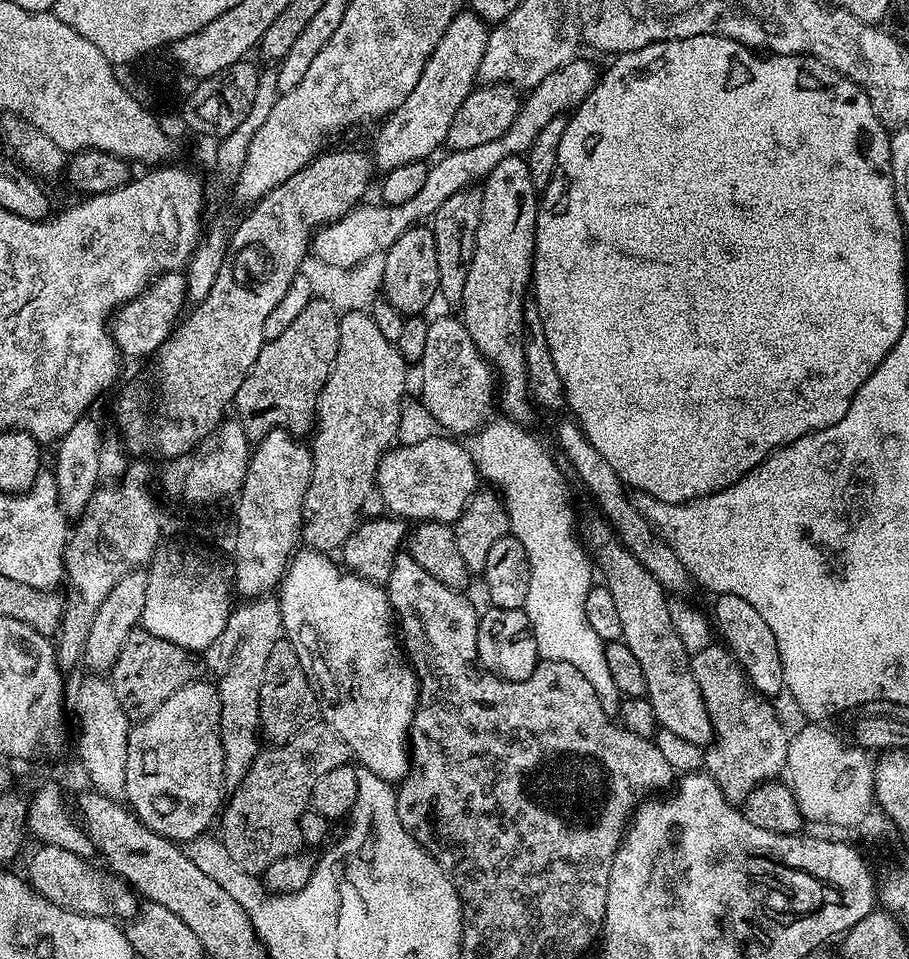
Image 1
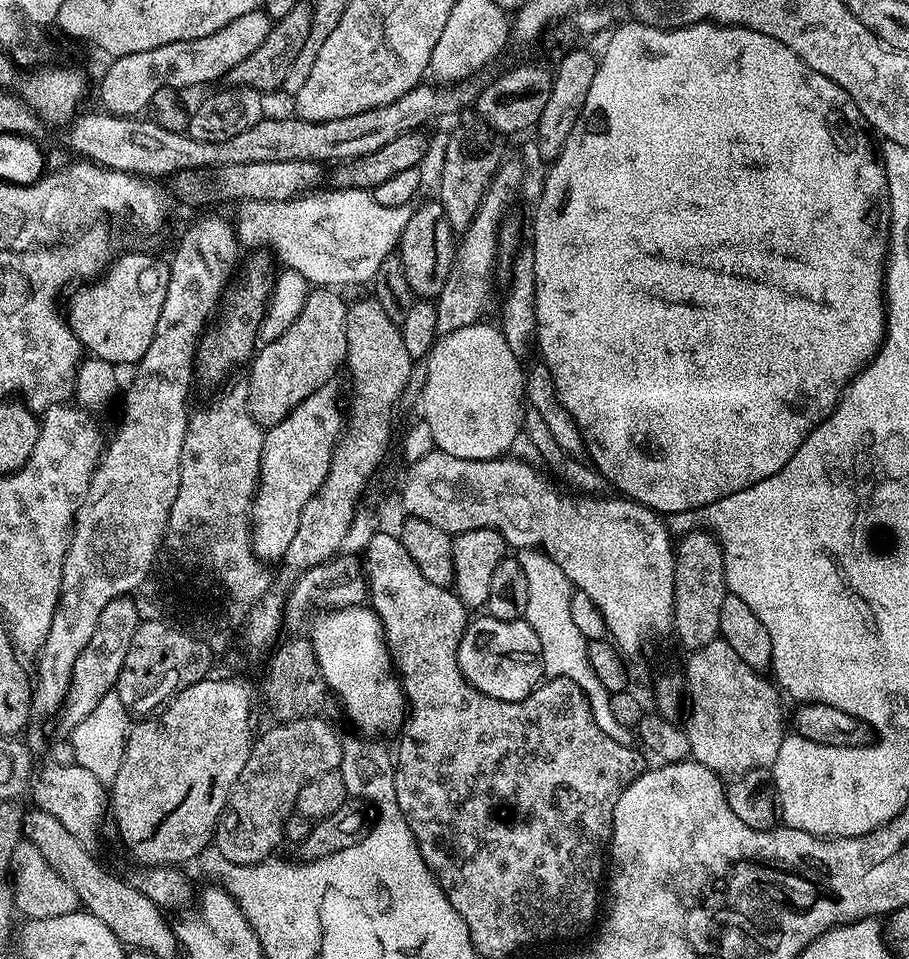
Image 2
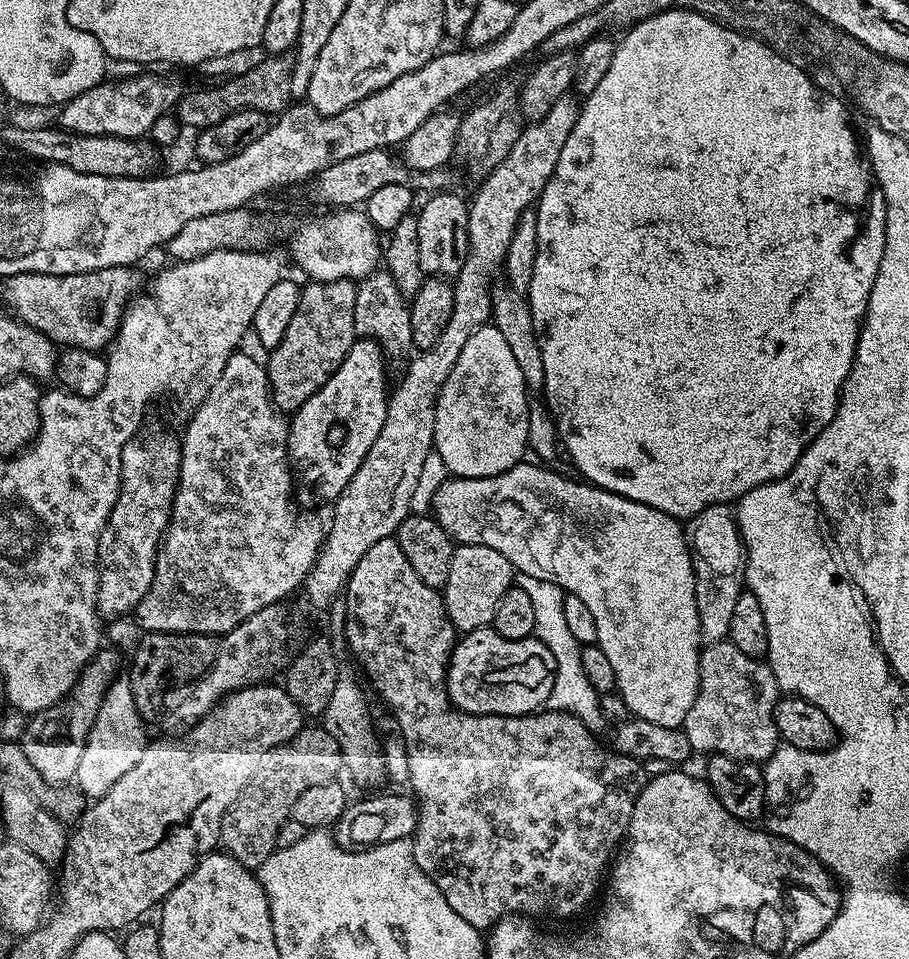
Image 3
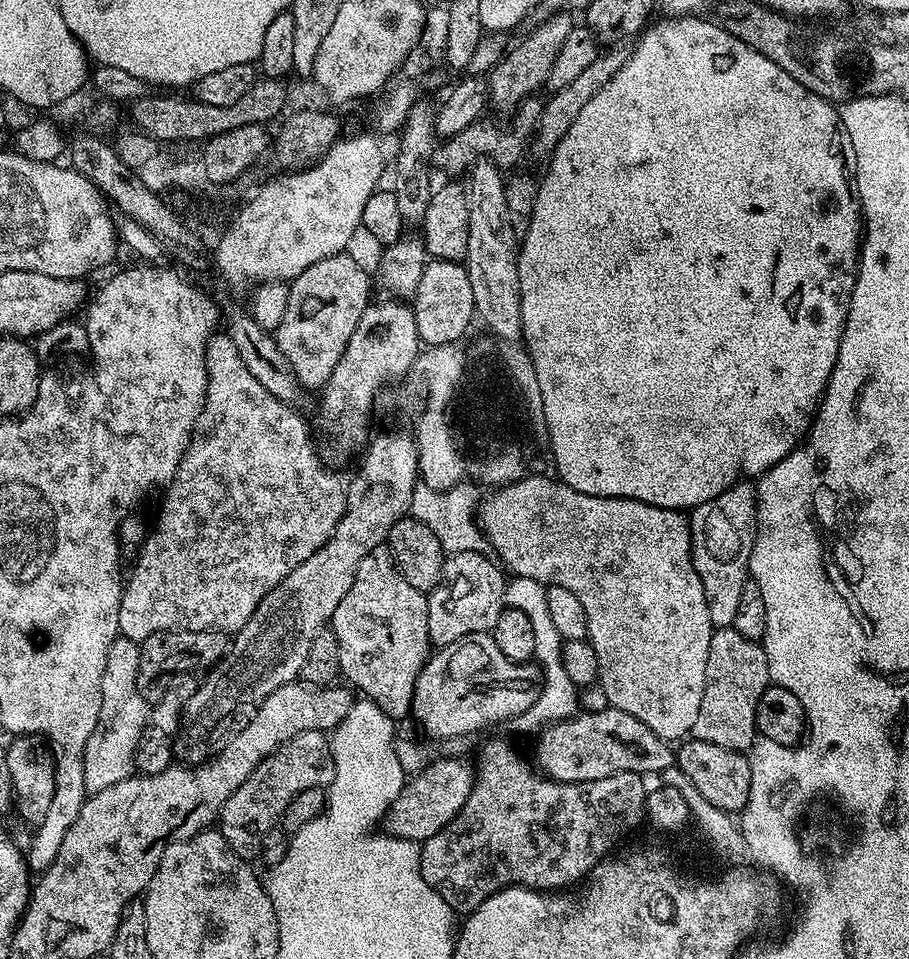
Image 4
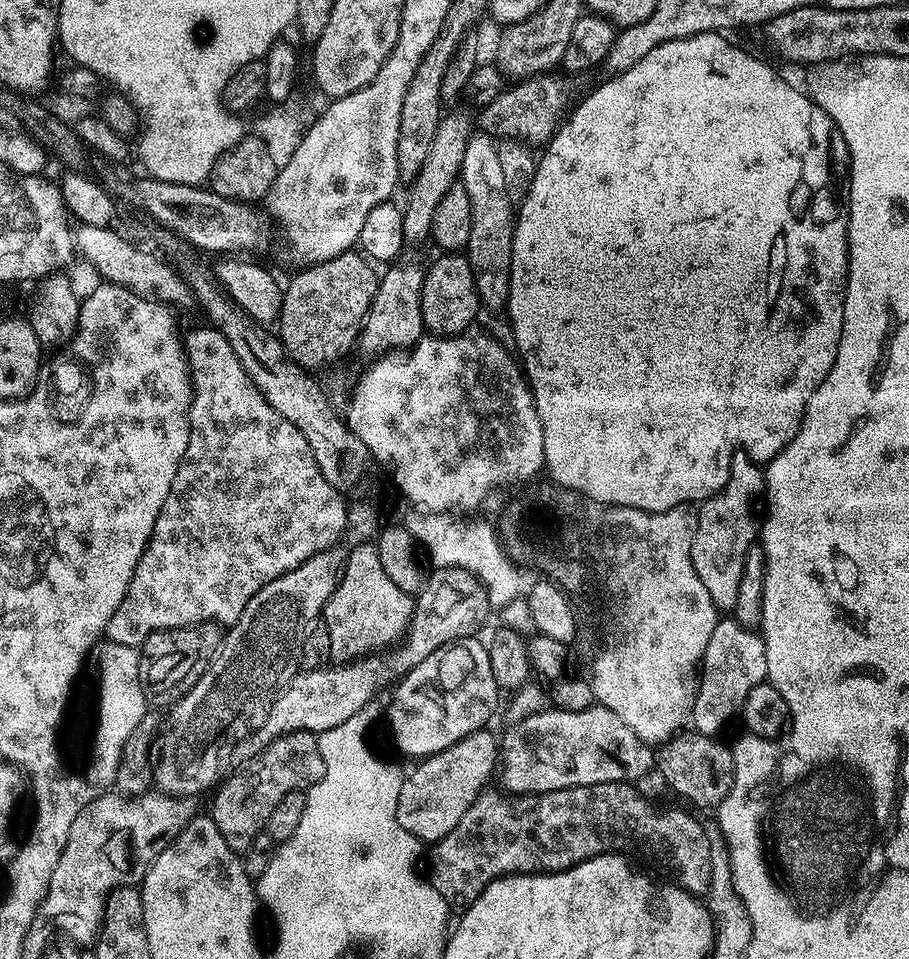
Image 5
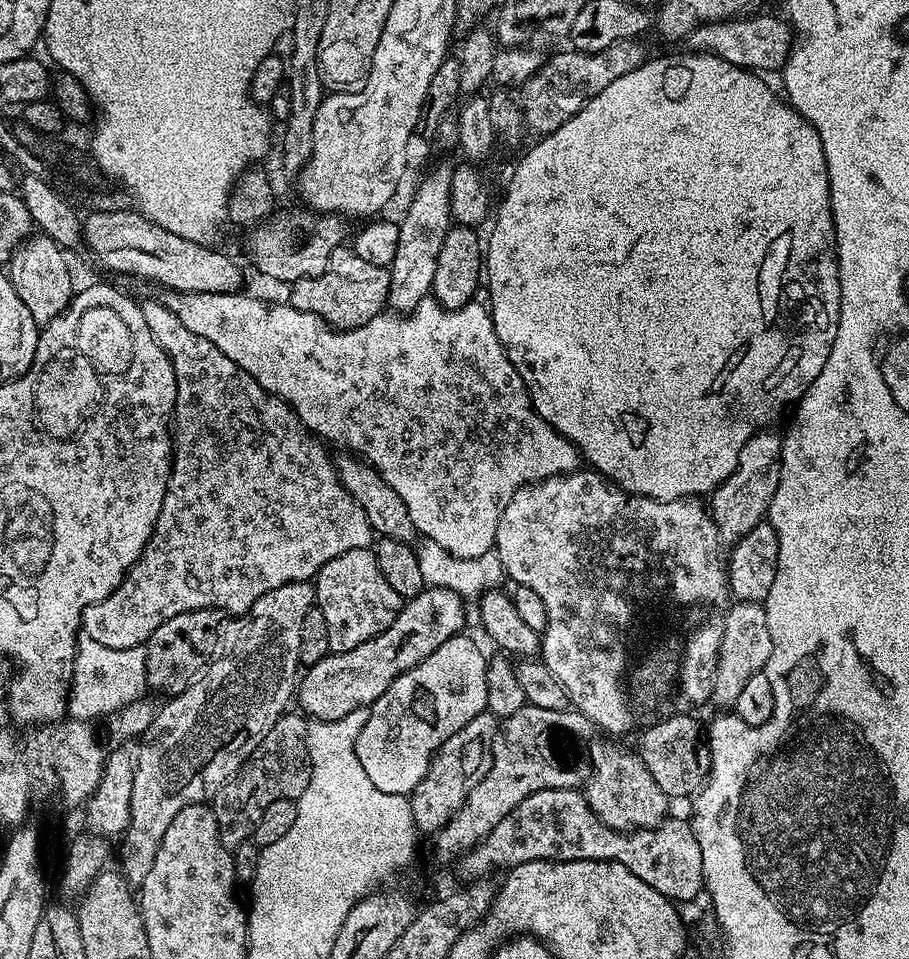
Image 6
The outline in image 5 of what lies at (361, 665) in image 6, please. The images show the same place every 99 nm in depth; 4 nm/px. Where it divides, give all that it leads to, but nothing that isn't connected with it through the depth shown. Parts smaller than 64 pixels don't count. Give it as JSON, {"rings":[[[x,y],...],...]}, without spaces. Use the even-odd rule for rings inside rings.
{"rings":[[[437,568],[425,579],[423,588],[420,589],[414,600],[412,620],[408,623],[408,631],[395,646],[381,651],[379,654],[369,654],[358,660],[349,660],[339,666],[325,666],[323,668],[309,668],[296,673],[296,677],[281,692],[280,697],[274,702],[268,719],[265,720],[263,731],[269,732],[269,737],[283,736],[285,732],[315,732],[317,734],[330,730],[334,726],[342,726],[346,718],[354,718],[358,710],[369,707],[373,703],[379,688],[395,685],[418,662],[426,662],[430,654],[457,640],[467,640],[477,635],[480,623],[490,614],[488,594],[483,585],[469,572],[458,568]]]}

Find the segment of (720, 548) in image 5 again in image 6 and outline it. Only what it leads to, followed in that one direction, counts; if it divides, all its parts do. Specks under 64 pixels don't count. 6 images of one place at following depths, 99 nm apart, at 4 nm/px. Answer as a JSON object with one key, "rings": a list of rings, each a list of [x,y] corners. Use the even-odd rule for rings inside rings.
{"rings":[[[761,430],[751,436],[742,446],[738,454],[738,466],[732,471],[730,478],[722,481],[715,492],[711,493],[712,521],[725,545],[736,544],[767,517],[774,490],[778,490],[780,481],[781,443],[781,437],[775,436],[772,430]]]}

